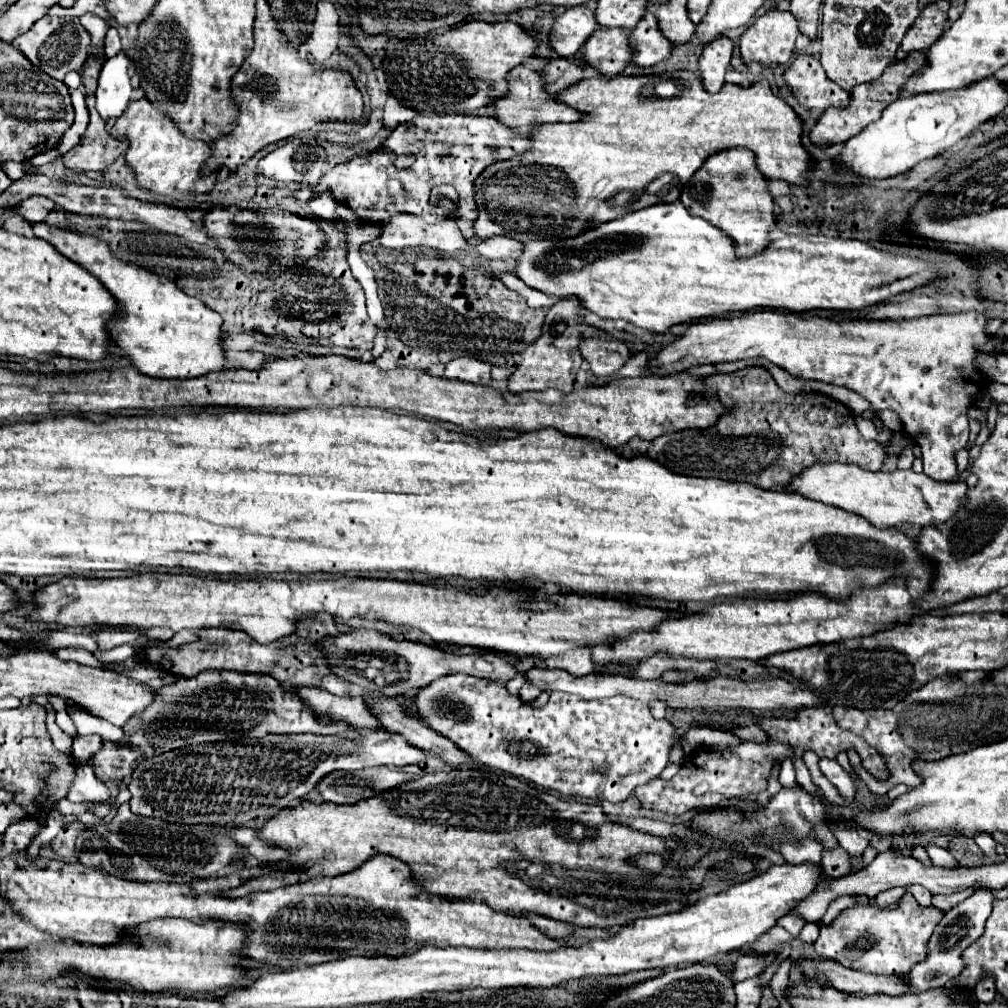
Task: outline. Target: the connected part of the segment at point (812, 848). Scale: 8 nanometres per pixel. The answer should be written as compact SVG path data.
M802 839L800 843L782 843L780 853L788 863L820 863L822 845L816 839Z

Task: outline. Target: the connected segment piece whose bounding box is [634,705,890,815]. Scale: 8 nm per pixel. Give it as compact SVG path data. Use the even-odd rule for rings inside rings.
M821 706L816 708L800 709L794 717L764 717L758 719L756 725L768 735L768 743L754 743L754 741L742 741L736 747L698 747L692 751L686 761L682 763L680 771L664 781L660 777L648 781L646 785L640 785L634 793L642 807L646 809L660 809L668 815L684 815L686 811L698 809L698 811L714 811L720 809L720 803L734 801L734 799L746 799L748 795L760 795L766 791L768 775L774 767L774 763L782 763L784 759L802 757L804 751L814 751L818 757L836 759L840 751L848 751L854 747L859 753L862 765L878 781L884 781L890 777L884 755L868 745L862 737L838 729L832 714L832 707ZM874 755L878 757L878 763L874 763Z

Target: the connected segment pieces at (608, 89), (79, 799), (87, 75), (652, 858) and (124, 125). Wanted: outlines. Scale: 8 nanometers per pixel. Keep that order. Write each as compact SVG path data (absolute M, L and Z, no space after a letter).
M674 71L670 75L674 85L678 85L678 93L670 99L642 95L642 89L652 89L656 83L662 81L662 77L616 75L612 79L604 79L594 75L580 79L568 89L556 93L554 99L580 111L584 119L576 123L542 125L540 129L530 133L532 147L528 149L528 153L510 160L514 166L540 165L560 169L562 173L566 173L574 187L574 197L568 201L572 207L576 207L576 231L582 231L582 225L588 223L602 223L624 213L638 211L642 207L676 201L682 185L694 175L694 169L698 169L698 165L702 165L702 161L710 157L710 153L716 153L716 149L726 147L750 149L756 155L756 167L766 177L784 179L792 185L808 187L808 179L802 175L808 173L812 161L800 143L802 123L798 115L790 109L790 105L770 91L768 81L762 79L756 85L750 85L748 89L726 83L718 93L708 95L704 91L702 81L694 73Z
M78 761L76 777L70 783L66 799L72 803L104 803L110 799L110 789L94 777L94 771L88 763Z
M88 59L86 61L86 65L84 65L84 69L82 69L82 83L84 83L84 87L86 87L86 93L92 97L92 93L94 93L94 85L96 85L96 81L98 81L98 69L102 67L102 61L98 61L98 59Z
M640 855L634 859L634 863L640 869L648 869L648 871L662 871L662 867L664 867L664 859L658 855Z
M140 99L128 105L126 113L114 121L114 127L110 129L110 135L114 139L126 139L128 151L124 155L126 165L132 167L136 175L136 183L140 189L146 189L150 193L166 195L178 199L178 193L210 193L216 183L216 173L210 173L210 177L198 177L200 167L210 157L212 149L204 141L190 141L188 137L182 137L178 133L178 127L150 101Z

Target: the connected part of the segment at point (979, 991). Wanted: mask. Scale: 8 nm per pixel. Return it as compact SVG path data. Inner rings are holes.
M984 975L976 987L974 987L974 997L982 1003L990 1003L996 995L996 985L994 985L994 977L992 975Z

